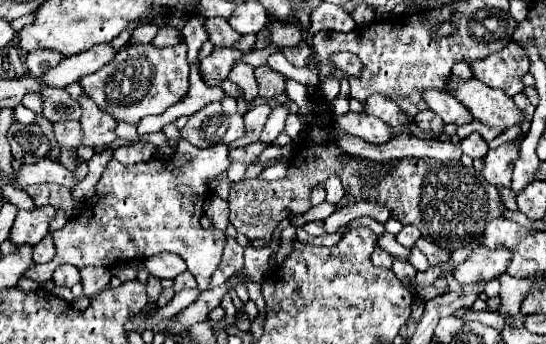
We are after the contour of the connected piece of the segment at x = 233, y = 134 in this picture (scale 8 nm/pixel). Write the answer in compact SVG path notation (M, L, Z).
M227 96L189 116L189 122L181 128L181 136L197 148L211 148L215 144L231 144L243 136L243 130L245 124L237 112L237 102Z

